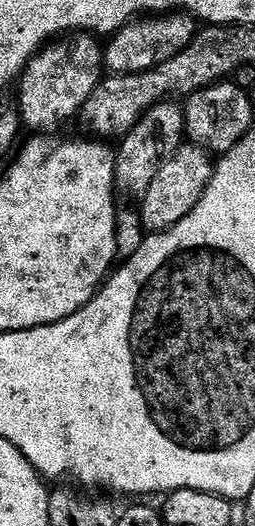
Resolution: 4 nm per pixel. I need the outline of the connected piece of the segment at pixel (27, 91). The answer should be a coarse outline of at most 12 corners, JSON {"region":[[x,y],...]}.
{"region":[[98,36],[35,54],[17,82],[24,130],[51,135],[105,76]]}

